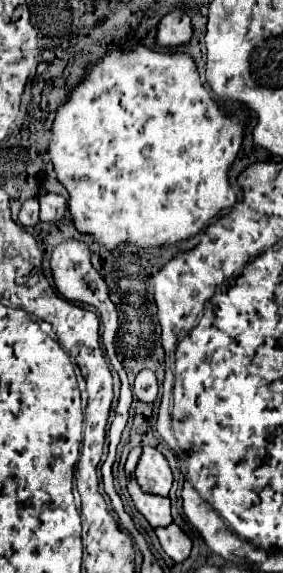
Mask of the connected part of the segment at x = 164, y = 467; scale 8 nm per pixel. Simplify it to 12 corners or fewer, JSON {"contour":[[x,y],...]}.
{"contour":[[152,446],[136,466],[136,482],[144,492],[168,496],[172,470]]}

